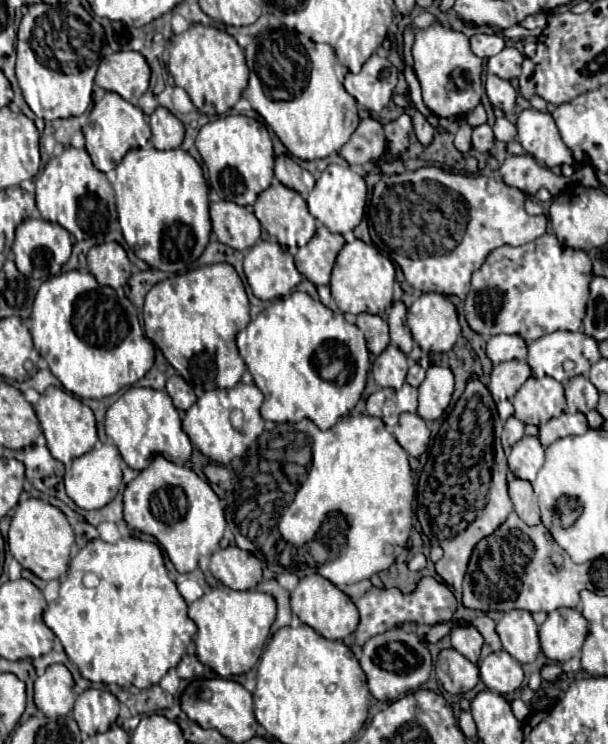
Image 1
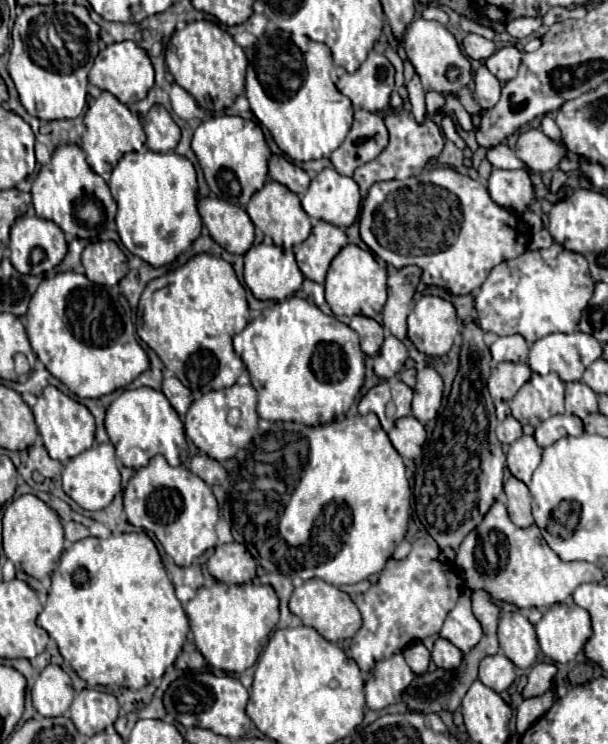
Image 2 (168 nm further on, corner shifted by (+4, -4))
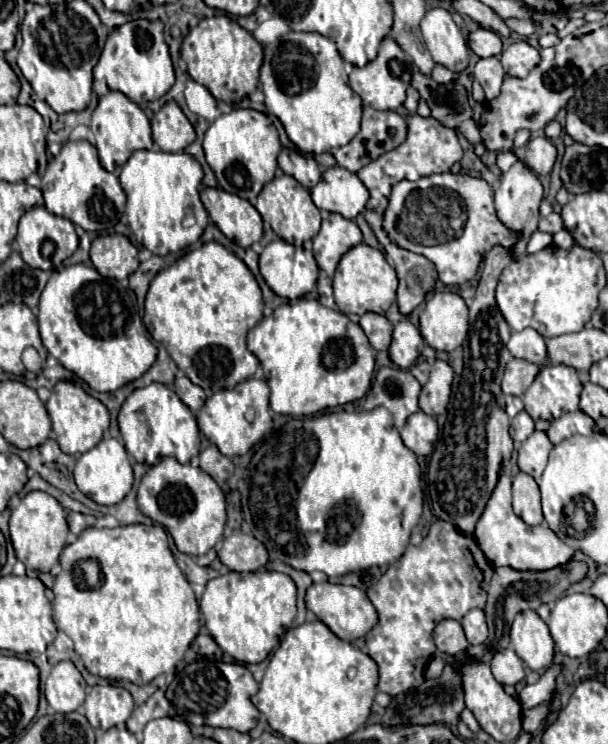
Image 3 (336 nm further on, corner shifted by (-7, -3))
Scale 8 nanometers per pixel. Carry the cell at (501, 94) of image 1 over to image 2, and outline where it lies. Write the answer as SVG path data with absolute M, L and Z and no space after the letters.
M481 63L475 71L475 95L477 95L477 103L487 111L491 107L497 105L497 99L501 99L501 83L499 79L489 73L489 69Z

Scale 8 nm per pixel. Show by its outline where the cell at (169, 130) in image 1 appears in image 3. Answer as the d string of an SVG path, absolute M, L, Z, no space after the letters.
M166 102L160 112L152 116L154 142L164 152L182 152L188 144L194 142L196 132L176 102Z

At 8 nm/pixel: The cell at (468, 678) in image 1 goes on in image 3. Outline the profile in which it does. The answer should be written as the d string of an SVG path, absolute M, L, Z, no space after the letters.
M440 620L434 628L436 648L448 656L460 654L468 648L468 640L458 620Z

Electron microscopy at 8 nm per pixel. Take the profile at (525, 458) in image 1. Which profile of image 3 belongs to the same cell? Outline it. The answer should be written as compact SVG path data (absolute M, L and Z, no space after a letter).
M532 432L528 440L522 442L518 448L518 466L522 472L530 474L534 480L538 480L546 468L548 454L552 450L552 442L548 440L546 432Z

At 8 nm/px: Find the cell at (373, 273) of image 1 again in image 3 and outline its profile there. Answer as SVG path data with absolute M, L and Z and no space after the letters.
M364 242L354 246L342 256L334 274L334 300L338 310L344 314L356 316L362 316L364 312L386 314L386 310L396 300L397 288L396 270L386 262L383 252Z

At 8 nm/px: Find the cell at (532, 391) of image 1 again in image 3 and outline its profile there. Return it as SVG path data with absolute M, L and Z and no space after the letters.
M542 366L532 386L522 394L524 410L534 418L542 420L554 420L560 418L564 412L576 412L578 410L578 396L582 392L582 382L578 378L578 372L570 366Z

